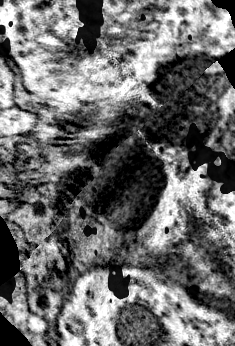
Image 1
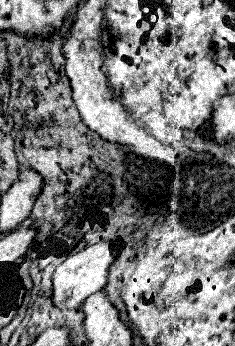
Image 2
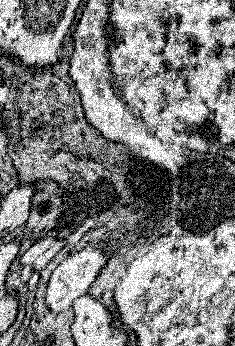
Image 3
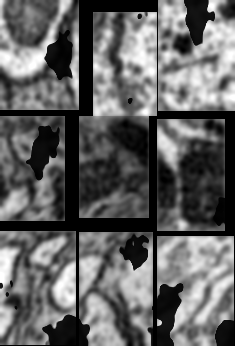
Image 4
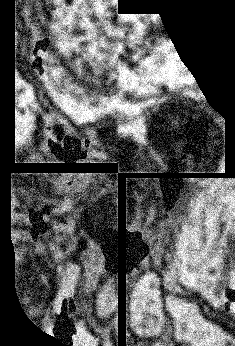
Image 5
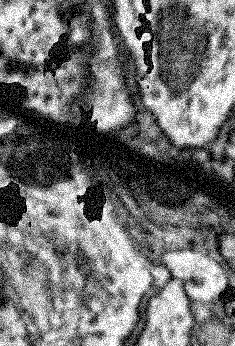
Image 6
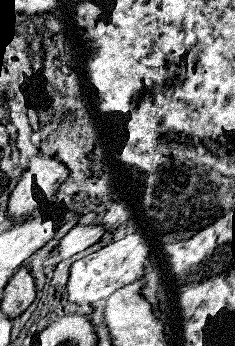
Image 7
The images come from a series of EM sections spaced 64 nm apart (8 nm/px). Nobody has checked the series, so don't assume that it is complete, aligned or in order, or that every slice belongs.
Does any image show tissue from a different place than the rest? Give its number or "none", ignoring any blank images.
none

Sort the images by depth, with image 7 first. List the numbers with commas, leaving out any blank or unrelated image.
7, 2, 3, 4, 5, 6, 1

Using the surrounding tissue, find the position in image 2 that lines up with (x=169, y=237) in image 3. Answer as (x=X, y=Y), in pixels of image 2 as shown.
(x=168, y=233)

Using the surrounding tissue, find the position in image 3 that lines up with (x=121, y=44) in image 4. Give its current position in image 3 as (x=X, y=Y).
(x=119, y=24)

